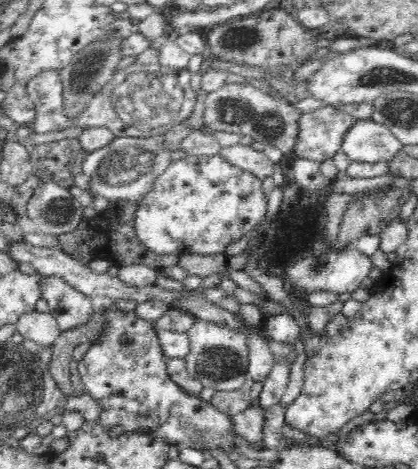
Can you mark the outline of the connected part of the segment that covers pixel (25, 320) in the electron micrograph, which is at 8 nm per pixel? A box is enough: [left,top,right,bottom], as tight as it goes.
[16,309,62,349]

